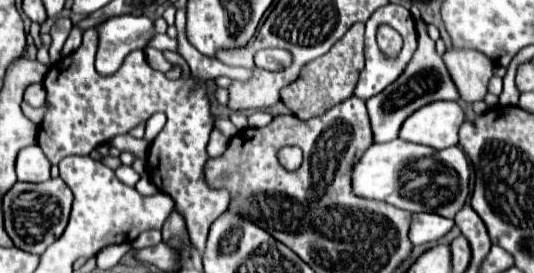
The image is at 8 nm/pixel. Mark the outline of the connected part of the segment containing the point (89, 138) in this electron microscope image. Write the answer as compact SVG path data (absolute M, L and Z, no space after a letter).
M87 29L81 47L49 67L43 79L49 109L39 127L37 145L43 149L47 159L57 165L67 155L89 155L97 145L145 123L155 111L163 111L167 123L147 153L147 175L159 191L173 197L175 209L187 223L191 243L203 255L211 223L229 205L229 191L209 187L203 173L205 163L209 161L209 133L215 123L207 97L207 83L197 81L193 75L187 79L167 79L165 73L147 65L143 51L133 51L115 75L103 77L93 65L97 43L97 29Z

